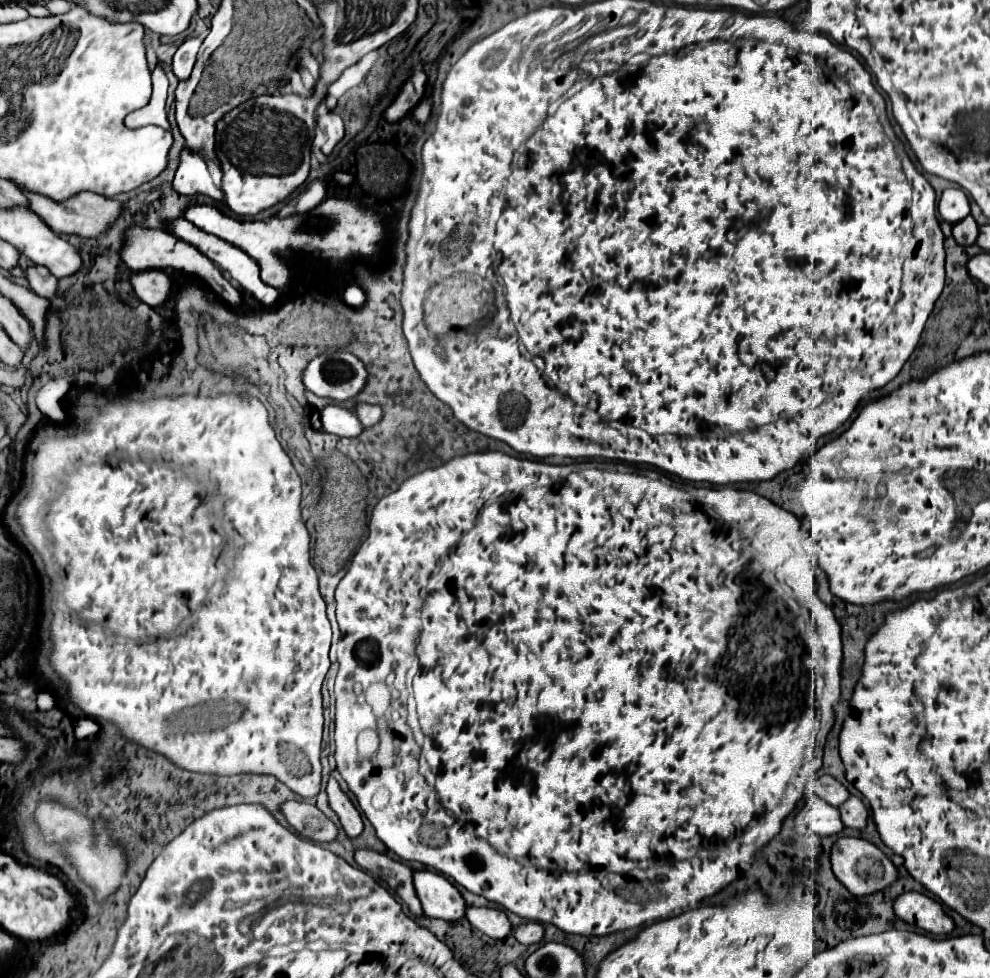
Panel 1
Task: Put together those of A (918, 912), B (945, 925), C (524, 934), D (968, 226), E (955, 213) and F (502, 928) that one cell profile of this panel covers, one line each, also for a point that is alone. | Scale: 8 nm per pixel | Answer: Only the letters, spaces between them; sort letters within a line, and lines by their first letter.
A B
C
D
E
F

